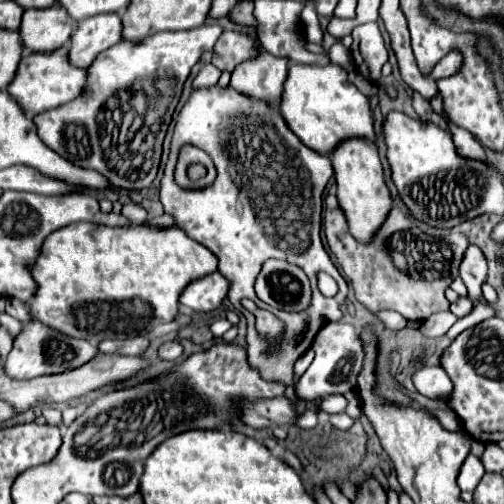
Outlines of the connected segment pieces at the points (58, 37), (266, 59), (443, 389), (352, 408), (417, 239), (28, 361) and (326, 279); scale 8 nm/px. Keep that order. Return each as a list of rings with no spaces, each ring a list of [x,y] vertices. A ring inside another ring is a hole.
[[[52,5],[46,9],[28,9],[22,17],[20,35],[22,43],[30,51],[54,51],[64,47],[78,23],[60,9],[60,5]]]
[[[260,43],[256,49],[258,53],[252,57],[252,61],[244,61],[232,71],[230,87],[244,95],[278,103],[288,75],[288,59],[272,57],[266,49],[262,49]]]
[[[440,365],[420,369],[414,375],[414,385],[418,393],[422,393],[428,399],[444,399],[448,397],[448,393],[452,393],[452,381]]]
[[[354,390],[348,391],[348,393],[345,393],[344,396],[348,400],[348,405],[346,408],[346,413],[352,417],[353,420],[358,419],[358,415],[360,415],[360,399],[356,397],[356,393],[354,393]]]
[[[334,193],[326,197],[324,233],[330,251],[336,255],[344,277],[356,293],[356,299],[370,311],[392,309],[410,321],[426,319],[432,313],[450,307],[444,291],[458,277],[460,261],[470,245],[466,233],[434,229],[416,221],[404,205],[396,205],[390,211],[386,223],[370,245],[358,243],[348,231],[346,217],[338,207]]]
[[[28,321],[22,331],[16,335],[12,351],[6,357],[4,369],[14,379],[32,379],[38,375],[48,373],[60,373],[66,369],[80,367],[88,363],[96,355],[96,347],[92,347],[84,339],[64,337],[62,333],[56,333],[56,329],[46,329],[46,325],[40,325],[40,321]]]
[[[320,273],[318,275],[318,285],[320,285],[322,295],[326,295],[326,297],[334,297],[338,293],[338,285],[328,273]]]

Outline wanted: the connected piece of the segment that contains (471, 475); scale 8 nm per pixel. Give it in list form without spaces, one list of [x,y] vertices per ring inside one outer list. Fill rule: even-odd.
[[[468,455],[458,473],[458,487],[462,491],[474,491],[484,475],[484,467],[476,455]]]

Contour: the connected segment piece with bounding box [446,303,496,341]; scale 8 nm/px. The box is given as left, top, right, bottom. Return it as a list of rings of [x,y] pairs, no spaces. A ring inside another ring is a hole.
[[[478,303],[466,317],[462,317],[462,319],[458,319],[450,329],[448,329],[448,339],[452,341],[456,335],[460,335],[464,329],[468,329],[468,327],[472,327],[472,325],[476,325],[476,323],[480,323],[480,321],[484,321],[484,319],[488,319],[488,317],[494,317],[496,315],[496,309],[494,309],[494,305],[490,305],[490,303]]]

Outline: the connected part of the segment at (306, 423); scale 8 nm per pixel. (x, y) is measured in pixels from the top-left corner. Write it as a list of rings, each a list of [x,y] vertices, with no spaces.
[[[310,407],[310,409],[306,409],[306,413],[296,421],[296,427],[300,427],[300,429],[312,429],[312,427],[316,425],[316,417],[318,417],[316,407]]]

